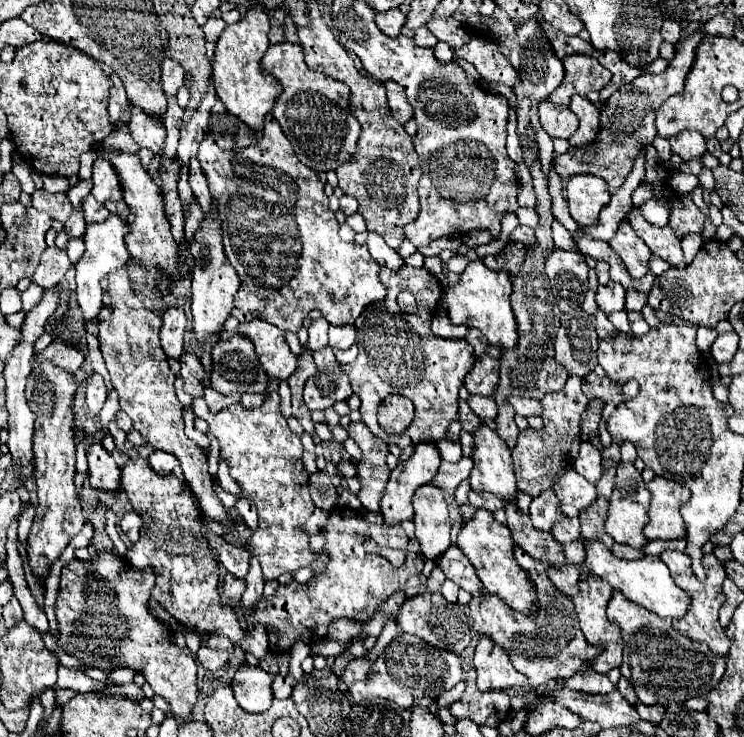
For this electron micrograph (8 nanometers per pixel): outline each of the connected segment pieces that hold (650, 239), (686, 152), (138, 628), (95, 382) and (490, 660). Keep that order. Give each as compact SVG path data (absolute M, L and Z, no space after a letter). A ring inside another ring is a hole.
M633 207L631 213L627 215L627 221L631 223L631 227L635 229L635 233L645 241L645 245L659 255L661 259L669 261L671 265L677 265L683 261L683 251L681 251L681 241L673 235L671 227L655 227L649 221L645 221L645 217L641 215L639 207Z
M683 131L675 137L669 139L671 141L671 149L673 153L677 153L679 157L683 157L683 161L689 161L693 157L701 157L705 151L707 151L707 145L705 145L705 139L701 133L697 131Z
M97 553L95 561L71 561L61 571L61 589L57 599L57 621L59 621L59 645L65 653L77 657L79 661L87 663L89 667L97 669L115 669L119 665L129 665L145 675L147 683L153 687L155 695L163 697L171 713L187 719L197 703L197 667L191 651L187 647L177 647L173 643L171 631L157 621L147 605L151 597L151 589L155 585L155 575L151 569L135 571L117 559L111 553Z
M93 373L93 375L89 377L89 381L87 381L87 393L85 393L85 403L87 403L89 411L97 415L97 413L101 411L105 399L107 399L107 393L105 393L103 377L97 375L97 373Z
M479 637L475 647L475 669L477 669L477 687L479 691L489 689L507 689L517 687L527 681L525 675L515 671L507 651L503 651L489 637Z

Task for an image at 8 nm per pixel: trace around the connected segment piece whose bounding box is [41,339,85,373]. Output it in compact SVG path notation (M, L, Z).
M53 341L45 351L41 351L41 357L47 361L53 361L55 365L61 365L65 371L75 373L77 369L81 369L85 357L79 353L77 347L73 347L67 341Z

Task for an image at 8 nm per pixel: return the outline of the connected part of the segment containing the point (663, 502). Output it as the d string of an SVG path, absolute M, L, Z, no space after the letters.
M655 477L647 483L651 491L651 509L649 509L649 525L643 529L649 541L653 539L677 539L685 535L683 517L679 513L681 505L689 501L689 489L679 485L677 481Z

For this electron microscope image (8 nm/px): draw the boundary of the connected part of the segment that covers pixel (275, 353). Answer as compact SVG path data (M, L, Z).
M253 319L239 325L239 331L251 337L261 365L273 379L283 381L297 369L297 357L291 353L285 333L279 327Z

